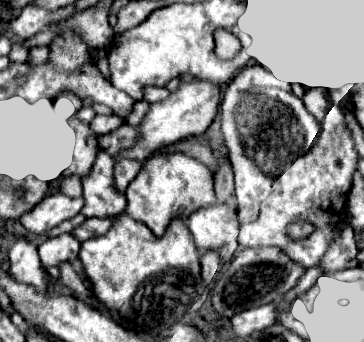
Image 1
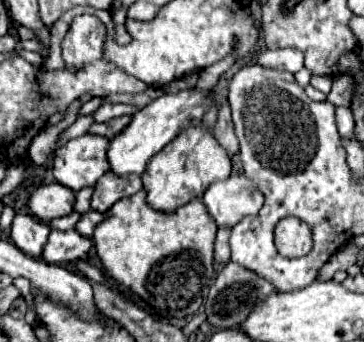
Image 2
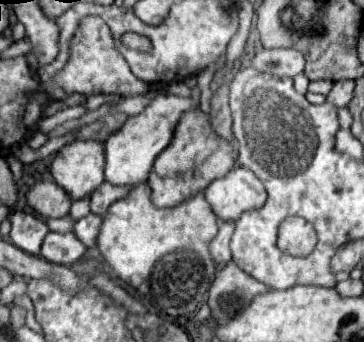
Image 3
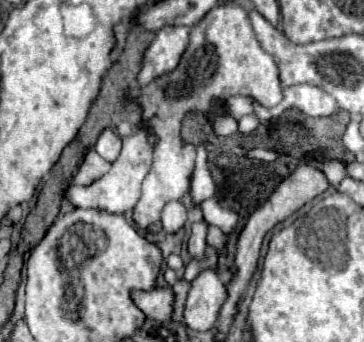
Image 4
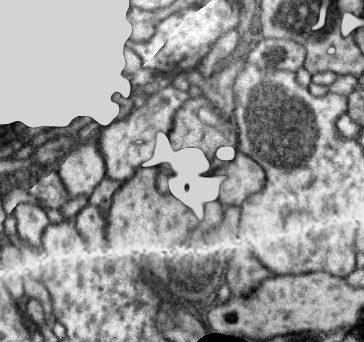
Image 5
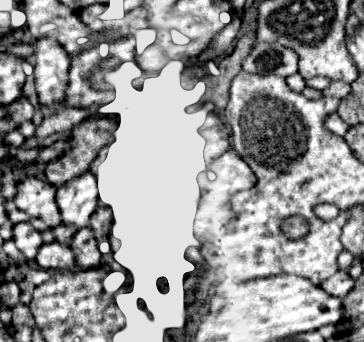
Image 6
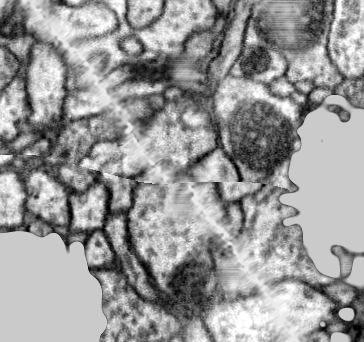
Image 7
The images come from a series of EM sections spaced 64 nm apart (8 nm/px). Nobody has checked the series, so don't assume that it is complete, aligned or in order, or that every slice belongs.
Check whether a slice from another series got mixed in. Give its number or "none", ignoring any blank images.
4

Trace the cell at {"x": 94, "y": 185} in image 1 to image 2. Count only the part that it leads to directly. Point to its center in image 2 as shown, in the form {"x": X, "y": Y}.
{"x": 107, "y": 191}

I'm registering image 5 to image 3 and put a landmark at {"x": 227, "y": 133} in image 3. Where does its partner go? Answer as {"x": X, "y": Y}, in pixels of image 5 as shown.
{"x": 231, "y": 122}

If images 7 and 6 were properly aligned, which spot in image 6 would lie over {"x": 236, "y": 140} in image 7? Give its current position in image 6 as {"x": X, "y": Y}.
{"x": 250, "y": 140}

